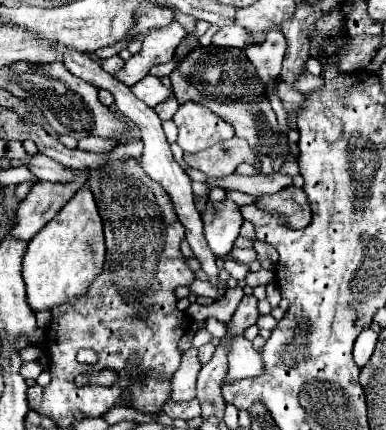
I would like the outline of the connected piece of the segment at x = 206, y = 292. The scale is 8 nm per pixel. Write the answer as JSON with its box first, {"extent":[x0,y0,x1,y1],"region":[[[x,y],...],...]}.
{"extent":[188,279,218,299],"region":[[[196,279],[196,281],[190,283],[188,287],[190,287],[190,291],[196,293],[196,295],[204,295],[204,297],[210,297],[210,299],[218,297],[218,291],[216,291],[208,281],[200,281],[200,279]]]}

